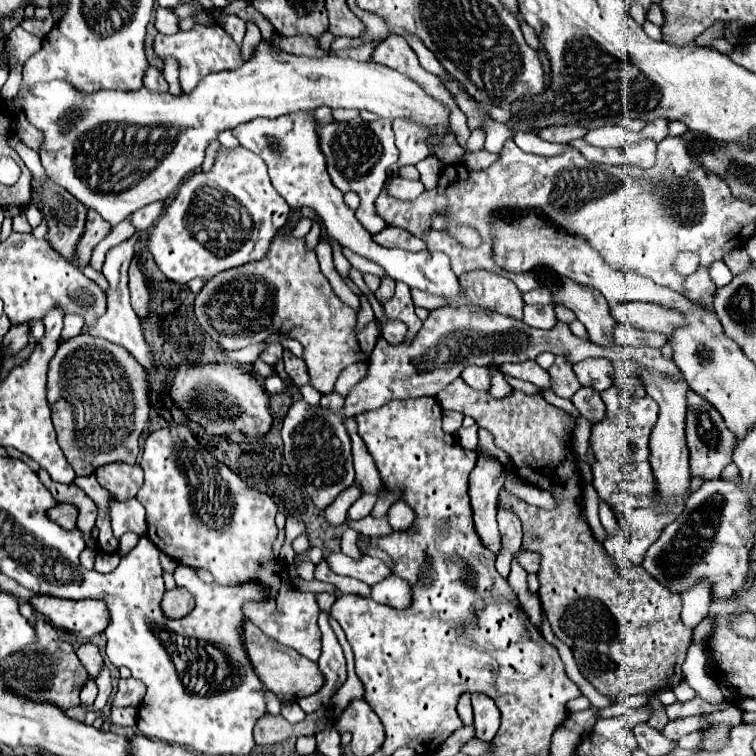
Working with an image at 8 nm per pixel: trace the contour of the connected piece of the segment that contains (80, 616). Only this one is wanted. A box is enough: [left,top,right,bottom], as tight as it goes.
[32,597,110,639]

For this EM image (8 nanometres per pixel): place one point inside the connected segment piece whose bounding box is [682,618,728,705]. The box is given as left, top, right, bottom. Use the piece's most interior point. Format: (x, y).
(695, 668)

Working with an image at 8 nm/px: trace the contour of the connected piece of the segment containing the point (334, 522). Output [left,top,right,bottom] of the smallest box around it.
[324,483,362,527]

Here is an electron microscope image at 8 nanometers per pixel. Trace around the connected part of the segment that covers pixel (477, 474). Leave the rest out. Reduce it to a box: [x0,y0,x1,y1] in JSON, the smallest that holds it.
[470,459,504,557]

